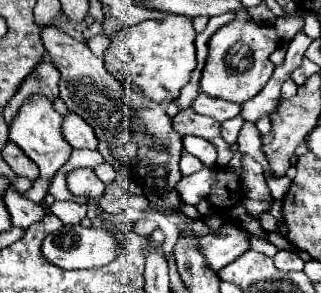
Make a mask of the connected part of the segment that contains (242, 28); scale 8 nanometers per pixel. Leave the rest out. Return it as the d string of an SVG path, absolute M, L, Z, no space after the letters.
M230 21L220 27L208 41L208 61L202 71L200 89L216 99L226 99L242 105L244 101L258 95L258 91L268 83L274 73L274 65L268 59L278 47L278 35L272 25L258 25L254 21Z

